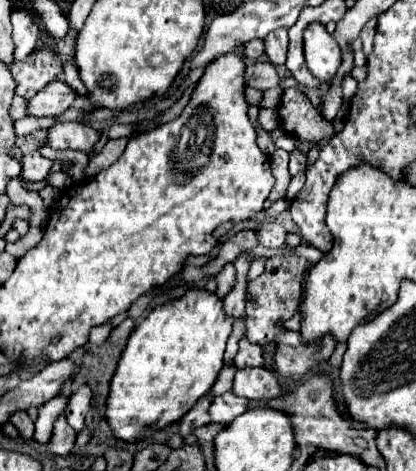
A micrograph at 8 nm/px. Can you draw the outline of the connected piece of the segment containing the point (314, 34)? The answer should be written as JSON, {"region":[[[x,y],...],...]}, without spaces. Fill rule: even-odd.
{"region":[[[319,22],[311,24],[305,30],[305,62],[309,72],[319,78],[319,82],[329,82],[329,78],[335,78],[335,74],[339,72],[339,44]]]}

